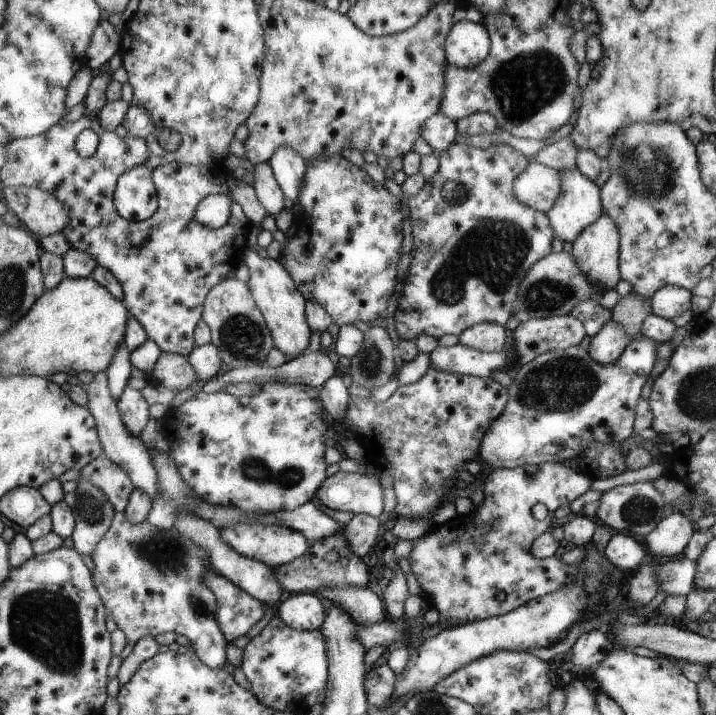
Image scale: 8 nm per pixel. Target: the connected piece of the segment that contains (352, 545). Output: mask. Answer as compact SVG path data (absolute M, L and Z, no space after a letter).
M356 513L342 531L349 549L362 559L378 538L378 530L380 530L378 517Z

